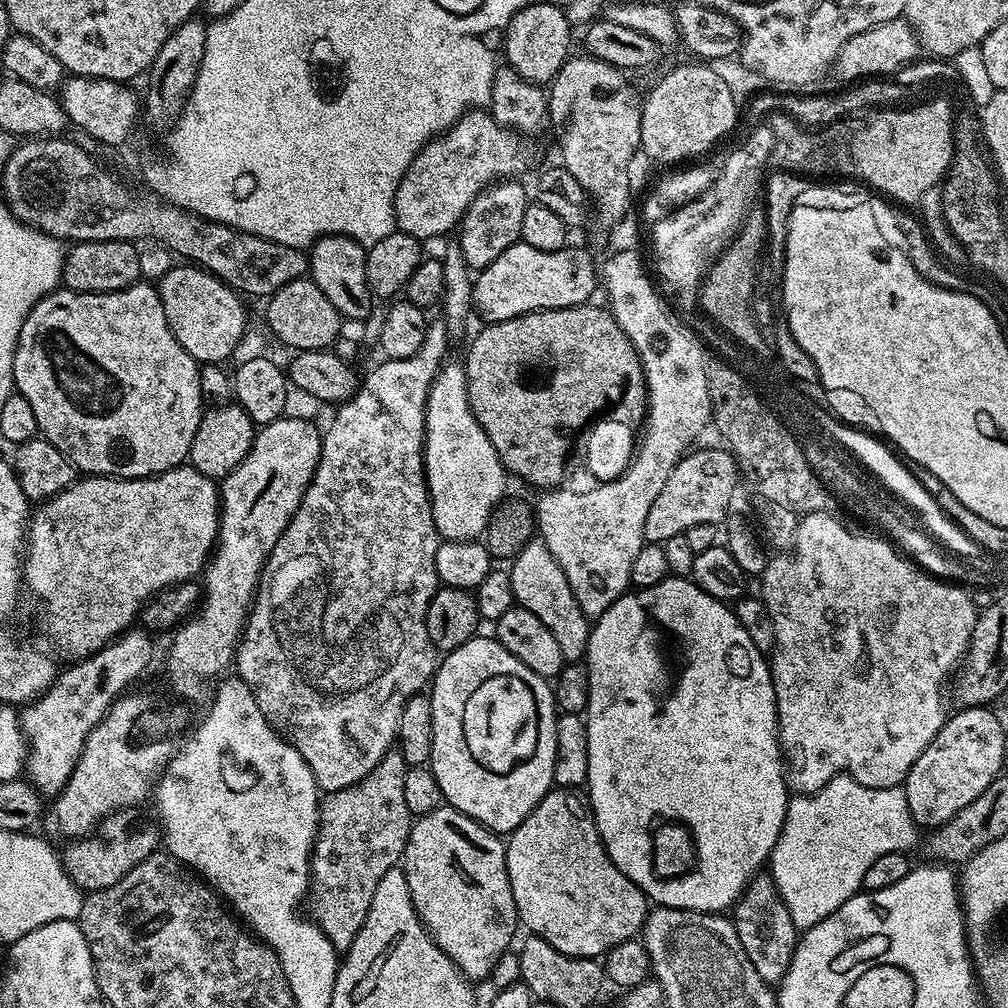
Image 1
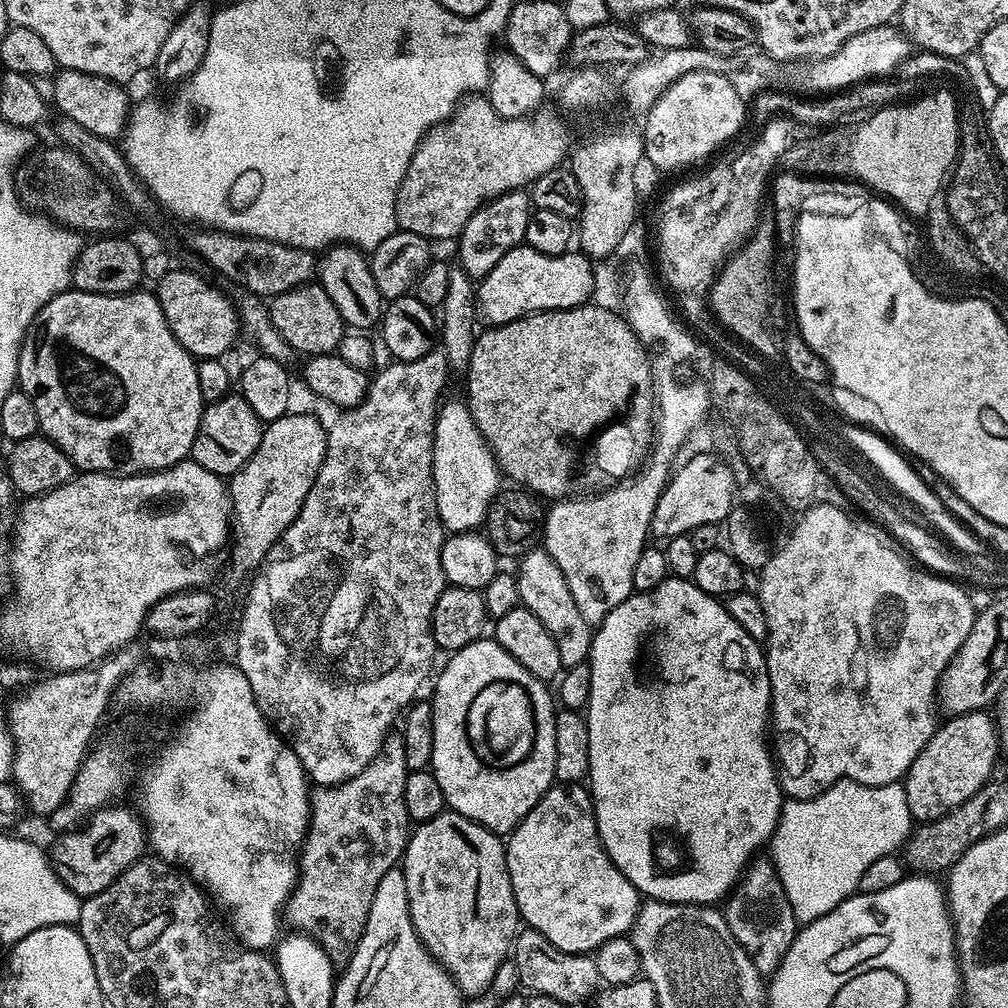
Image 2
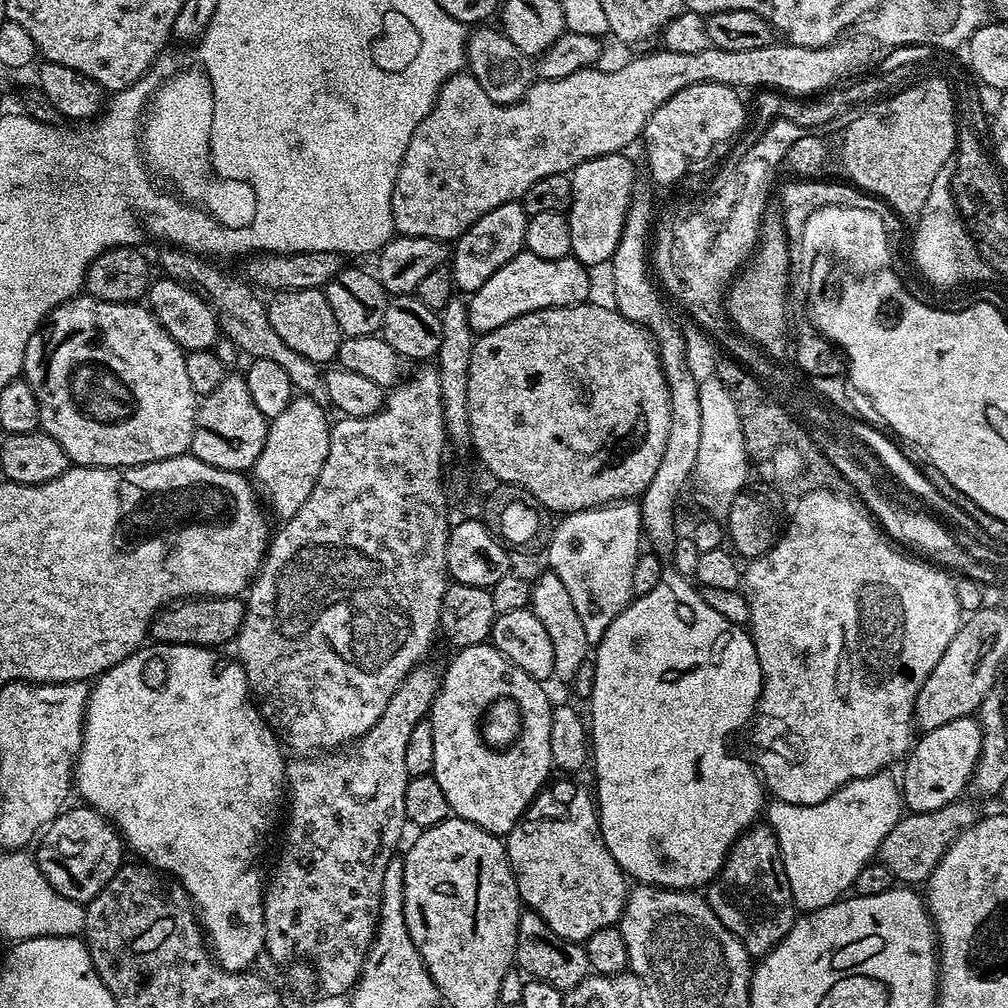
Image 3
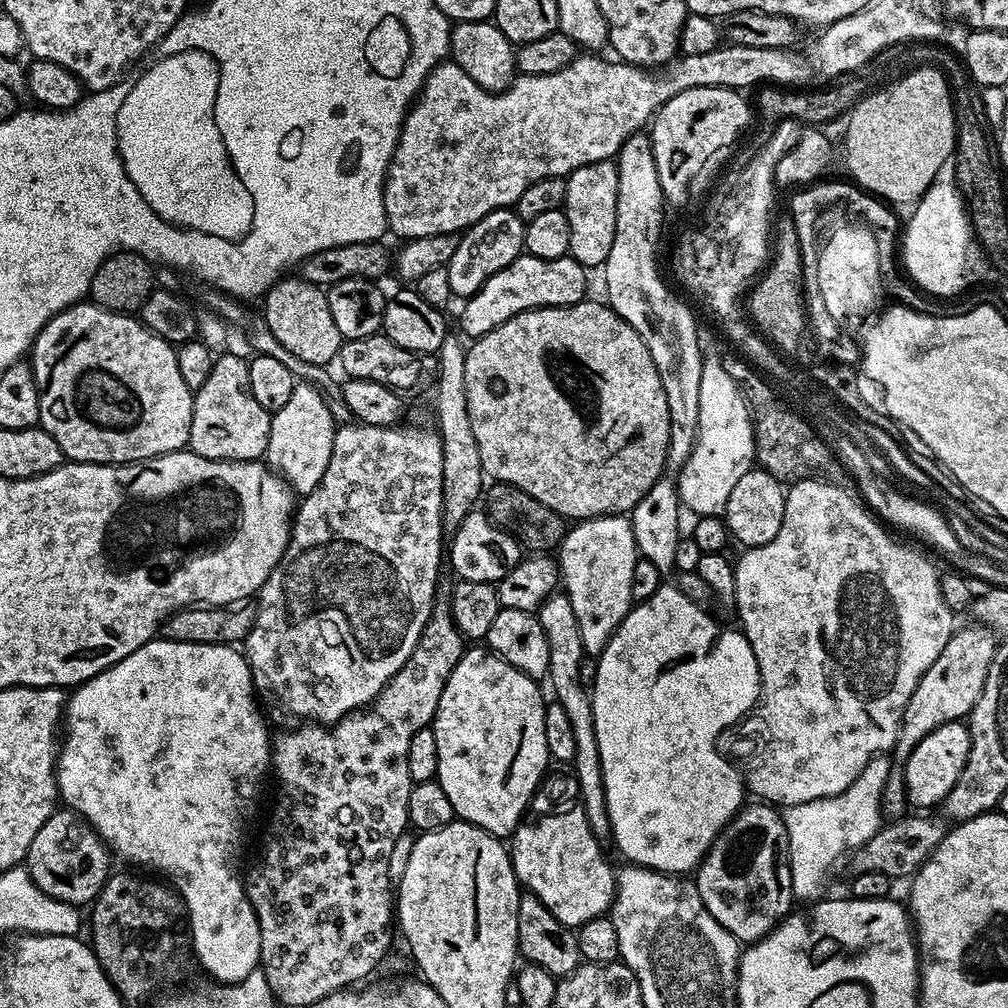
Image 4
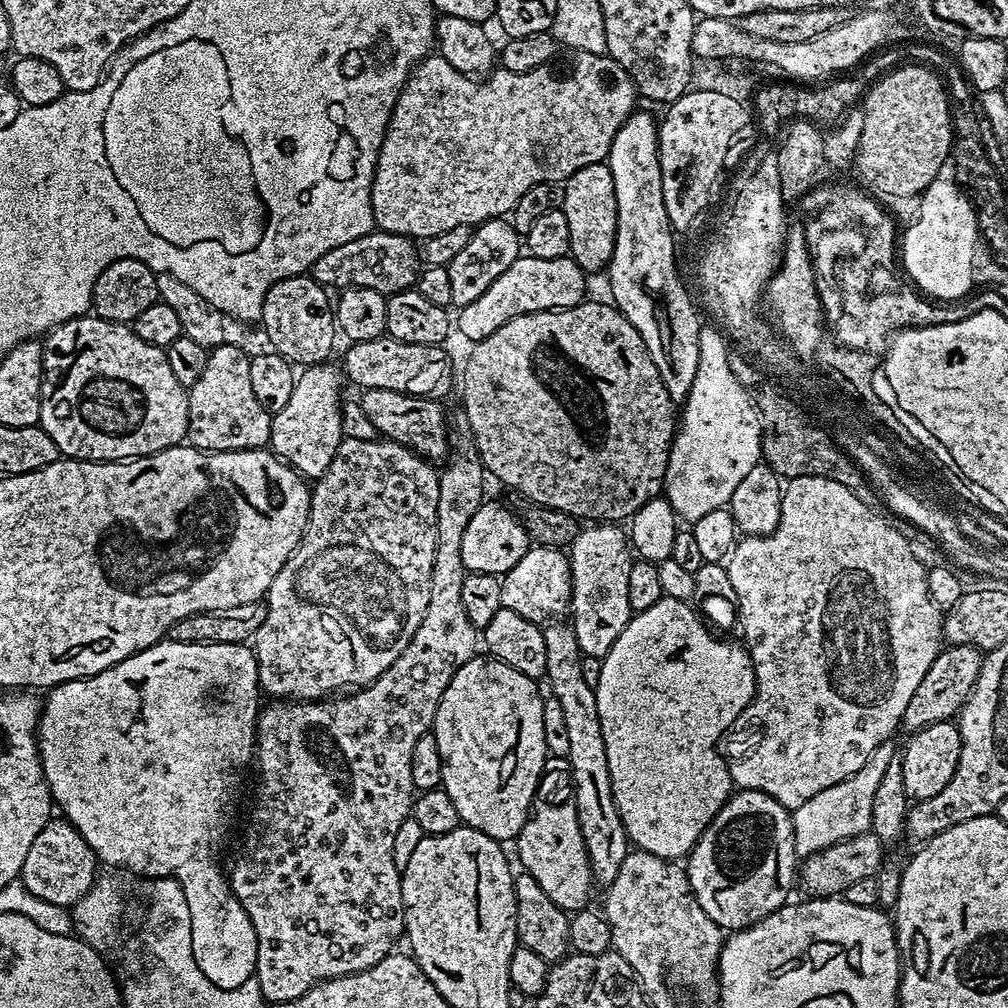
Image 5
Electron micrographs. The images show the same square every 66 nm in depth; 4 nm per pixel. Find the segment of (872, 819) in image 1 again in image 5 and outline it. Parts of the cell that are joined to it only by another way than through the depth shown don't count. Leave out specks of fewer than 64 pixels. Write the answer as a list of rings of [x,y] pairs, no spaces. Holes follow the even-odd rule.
[[[889,742],[878,746],[878,750],[870,754],[866,766],[858,770],[858,774],[830,786],[830,790],[822,790],[822,794],[814,794],[814,798],[802,802],[802,806],[791,809],[797,857],[803,858],[818,850],[826,850],[826,846],[834,846],[846,838],[871,829],[874,794],[882,774],[886,774],[886,766],[890,766],[890,758],[897,755],[898,748],[894,745]]]

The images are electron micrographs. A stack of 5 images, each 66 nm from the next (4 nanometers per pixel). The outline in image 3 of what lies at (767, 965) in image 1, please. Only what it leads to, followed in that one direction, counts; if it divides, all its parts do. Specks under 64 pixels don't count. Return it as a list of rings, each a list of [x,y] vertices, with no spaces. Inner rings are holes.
[[[757,823],[736,839],[719,876],[707,885],[706,899],[718,922],[744,943],[749,957],[763,958],[786,938],[796,921],[798,909],[792,903],[790,882],[786,882],[778,838],[767,823]]]

